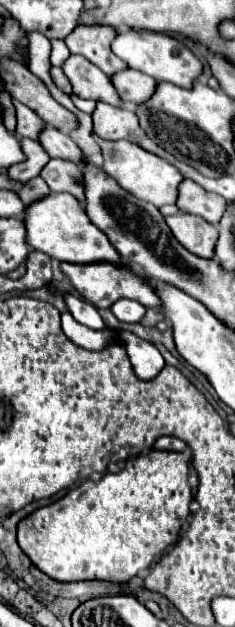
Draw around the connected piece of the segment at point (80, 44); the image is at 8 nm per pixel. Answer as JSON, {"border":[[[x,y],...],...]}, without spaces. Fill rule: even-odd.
{"border":[[[81,25],[75,27],[75,33],[71,33],[71,37],[65,37],[65,43],[71,53],[87,57],[101,71],[105,71],[105,75],[111,77],[113,73],[127,69],[127,65],[111,51],[115,33],[117,31],[109,25]]]}

